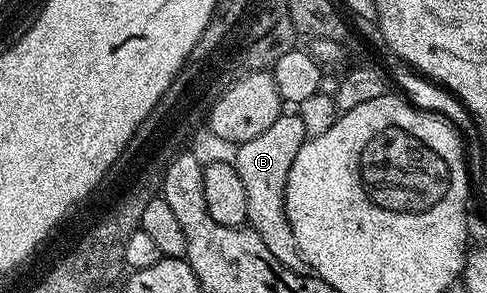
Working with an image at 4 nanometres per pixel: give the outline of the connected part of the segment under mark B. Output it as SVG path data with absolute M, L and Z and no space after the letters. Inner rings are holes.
M281 114L273 126L268 126L257 134L257 138L249 138L244 144L234 149L233 163L241 178L241 186L245 186L245 206L247 207L247 224L265 242L269 254L294 272L308 271L305 258L297 246L297 238L293 238L293 226L287 217L287 179L293 166L293 158L297 158L297 150L309 137L305 130L305 122L297 114Z

